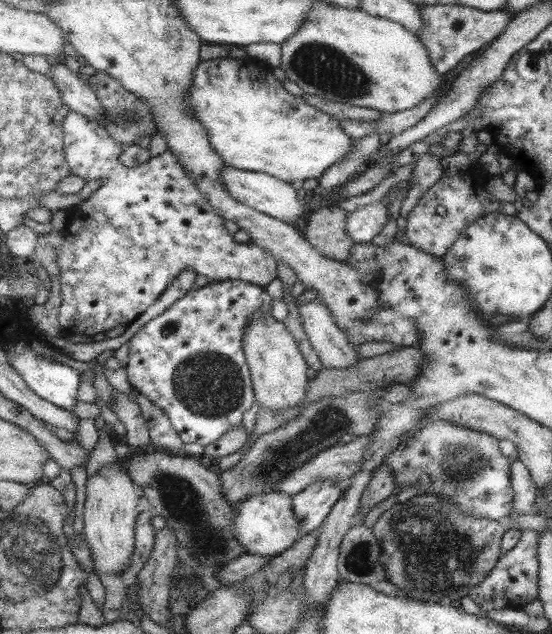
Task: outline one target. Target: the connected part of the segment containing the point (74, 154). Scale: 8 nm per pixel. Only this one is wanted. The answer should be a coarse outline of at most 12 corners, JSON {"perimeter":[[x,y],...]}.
{"perimeter":[[65,119],[102,185],[59,248],[62,329],[134,323],[184,272],[265,287],[276,259],[170,150],[128,168]]}

